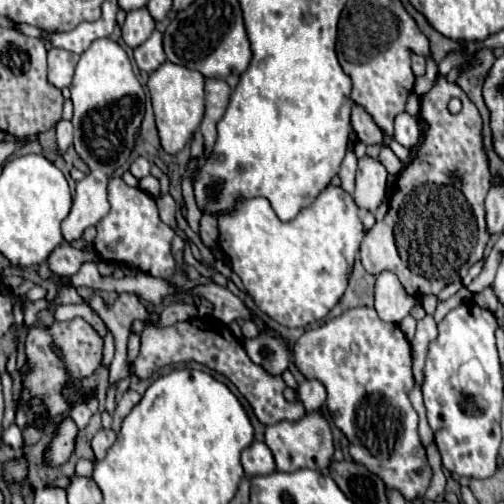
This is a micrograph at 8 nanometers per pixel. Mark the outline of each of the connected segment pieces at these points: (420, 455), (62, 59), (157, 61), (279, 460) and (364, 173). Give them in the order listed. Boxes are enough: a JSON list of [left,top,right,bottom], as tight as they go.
[[293,309,431,501],[49,49,79,89],[135,29,165,73],[265,411,333,471],[355,157,387,211]]

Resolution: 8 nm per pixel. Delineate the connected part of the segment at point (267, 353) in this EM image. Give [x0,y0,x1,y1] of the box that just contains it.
[243,331,291,375]

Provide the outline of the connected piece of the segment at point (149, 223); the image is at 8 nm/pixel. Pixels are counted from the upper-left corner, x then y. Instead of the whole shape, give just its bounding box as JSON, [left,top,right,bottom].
[93,179,177,277]

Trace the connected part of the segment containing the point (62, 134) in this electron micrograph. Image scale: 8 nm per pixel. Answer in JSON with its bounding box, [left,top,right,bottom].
[56,119,74,152]

